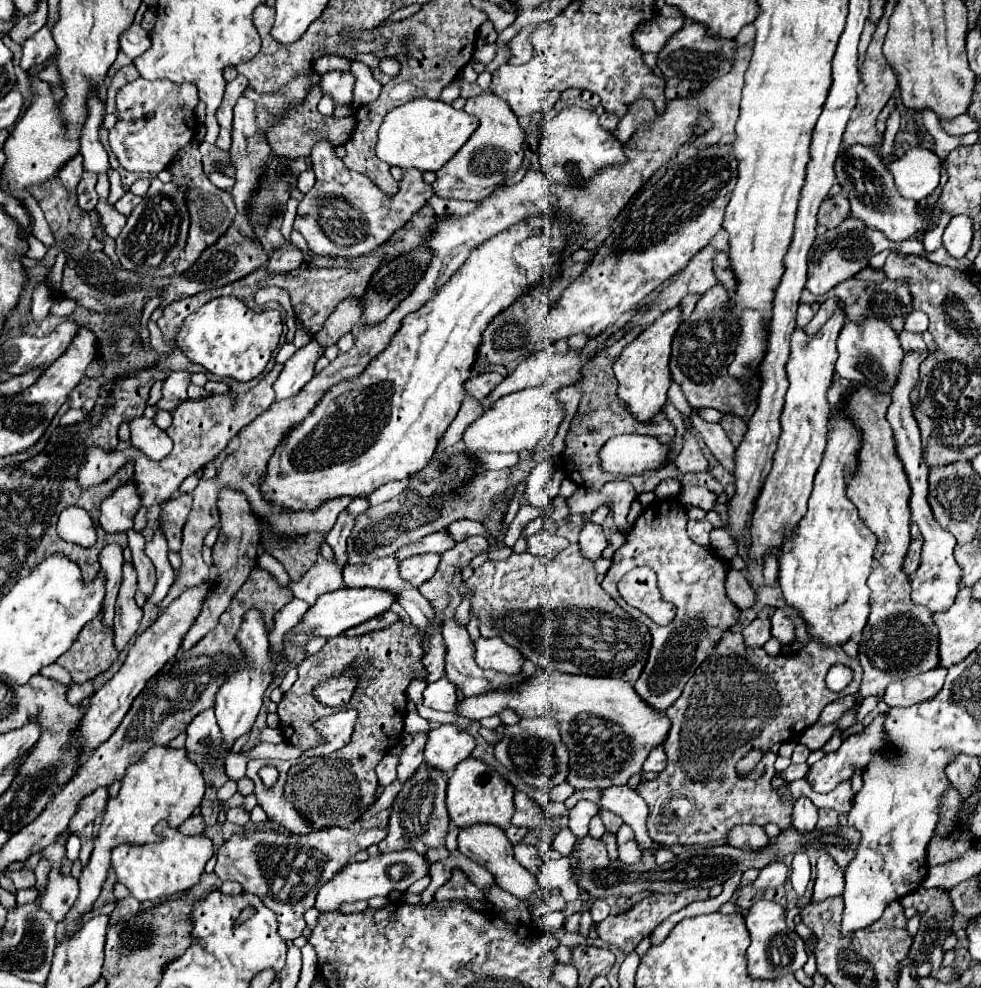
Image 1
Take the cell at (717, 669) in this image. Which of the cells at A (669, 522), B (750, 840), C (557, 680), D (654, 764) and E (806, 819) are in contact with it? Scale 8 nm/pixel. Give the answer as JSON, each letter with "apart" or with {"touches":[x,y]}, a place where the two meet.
{"A":{"touches":[696,670]},"B":{"touches":[742,824]},"C":{"touches":[669,727]},"D":{"touches":[667,759]},"E":{"touches":[796,802]}}

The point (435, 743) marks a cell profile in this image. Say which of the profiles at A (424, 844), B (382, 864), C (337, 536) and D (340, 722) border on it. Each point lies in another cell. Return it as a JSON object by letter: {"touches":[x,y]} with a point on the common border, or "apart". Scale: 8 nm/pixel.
{"A":{"touches":[435,767]},"B":"apart","C":"apart","D":"apart"}

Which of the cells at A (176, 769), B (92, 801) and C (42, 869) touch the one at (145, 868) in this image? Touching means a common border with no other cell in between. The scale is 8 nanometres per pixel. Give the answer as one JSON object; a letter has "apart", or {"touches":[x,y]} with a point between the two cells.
{"A":{"touches":[144,844]},"B":"apart","C":"apart"}

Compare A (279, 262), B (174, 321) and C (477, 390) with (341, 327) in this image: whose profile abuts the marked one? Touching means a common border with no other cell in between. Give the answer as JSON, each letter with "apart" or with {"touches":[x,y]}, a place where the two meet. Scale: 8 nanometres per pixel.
{"A":"apart","B":{"touches":[333,309]},"C":"apart"}

